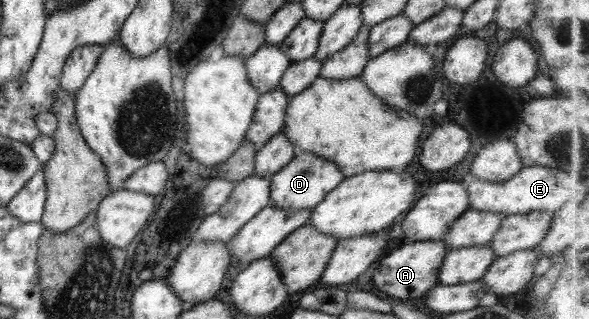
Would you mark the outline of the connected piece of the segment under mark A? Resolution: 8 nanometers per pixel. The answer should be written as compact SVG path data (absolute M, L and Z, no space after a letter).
M415 241L409 245L401 245L379 261L379 267L373 273L371 281L375 289L381 291L383 297L387 295L392 302L421 297L437 285L437 274L447 252L442 241Z

